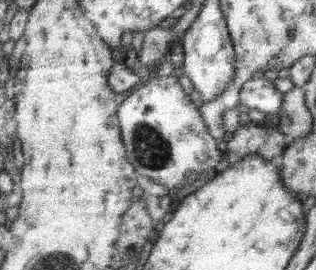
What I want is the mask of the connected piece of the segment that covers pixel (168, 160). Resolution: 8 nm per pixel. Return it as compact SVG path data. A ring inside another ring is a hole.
M175 75L151 76L127 98L121 100L118 110L122 138L128 150L128 159L138 174L150 178L155 183L164 184L171 196L182 194L186 197L194 193L204 179L211 176L211 171L225 151L219 150L219 140L209 131L201 108L185 94ZM191 173L199 173L197 182L186 184Z

